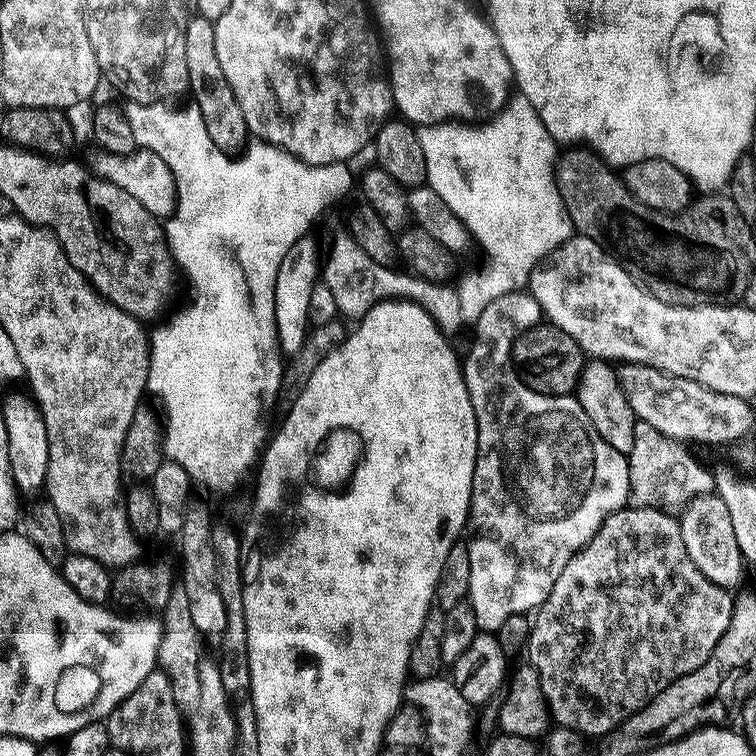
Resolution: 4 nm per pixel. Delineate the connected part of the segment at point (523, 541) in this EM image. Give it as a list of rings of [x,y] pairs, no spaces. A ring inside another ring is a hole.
[[[521,290],[494,298],[482,310],[474,325],[472,349],[462,360],[466,390],[474,406],[478,422],[478,454],[472,479],[472,501],[468,507],[472,540],[467,541],[470,554],[470,586],[466,597],[476,615],[476,627],[495,630],[511,616],[523,616],[543,604],[554,590],[558,574],[600,529],[611,512],[628,504],[630,470],[625,453],[614,450],[594,430],[586,410],[575,395],[547,396],[525,386],[517,376],[510,359],[518,327],[512,320],[529,316],[529,321],[541,319],[538,302],[531,292]]]

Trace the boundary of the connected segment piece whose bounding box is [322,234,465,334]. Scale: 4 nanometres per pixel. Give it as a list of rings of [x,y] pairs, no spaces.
[[[344,234],[333,242],[332,253],[326,256],[326,263],[322,268],[322,281],[334,294],[339,311],[343,315],[359,318],[365,316],[380,301],[399,298],[419,304],[445,334],[453,334],[452,332],[465,327],[462,306],[455,287],[448,284],[432,284],[407,271],[404,271],[405,273],[396,271],[395,267],[378,266],[378,262],[374,262],[374,258],[370,258],[370,254],[362,250],[362,246],[352,235]]]

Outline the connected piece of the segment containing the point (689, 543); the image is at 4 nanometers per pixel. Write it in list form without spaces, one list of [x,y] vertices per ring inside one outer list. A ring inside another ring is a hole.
[[[715,494],[699,496],[683,509],[679,521],[682,542],[686,542],[686,554],[690,554],[694,566],[698,566],[698,570],[702,570],[702,574],[720,588],[735,589],[746,564],[740,554],[738,538],[734,538],[734,525],[730,523],[726,502]]]

